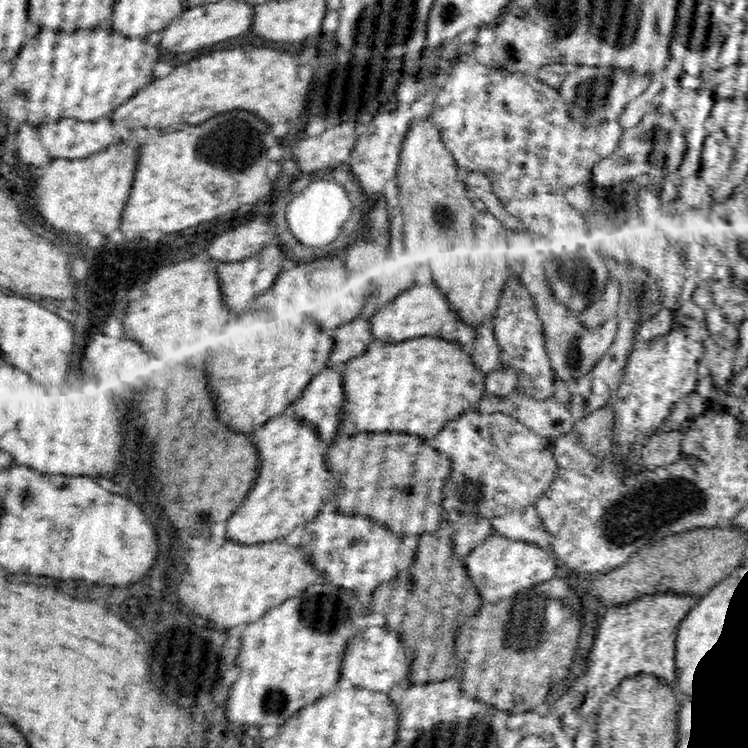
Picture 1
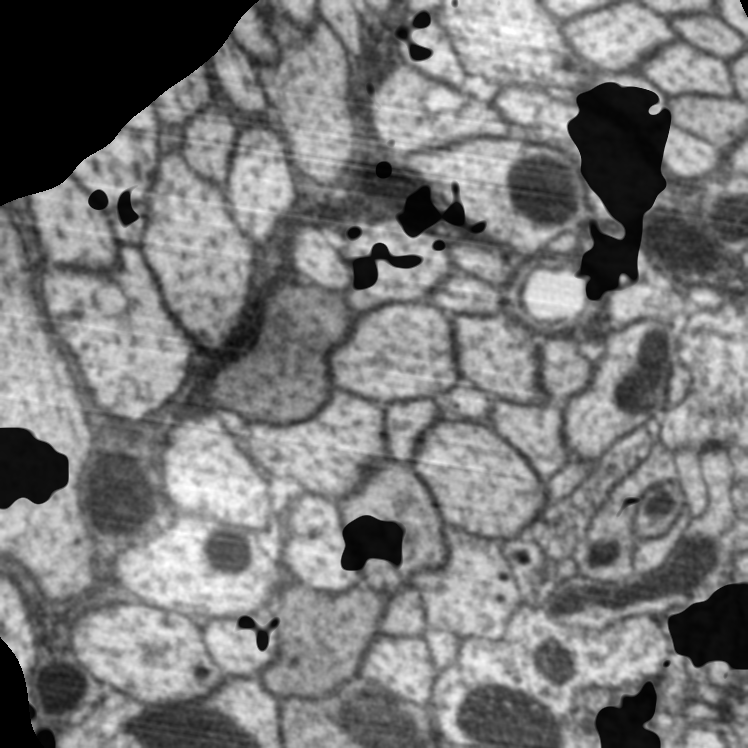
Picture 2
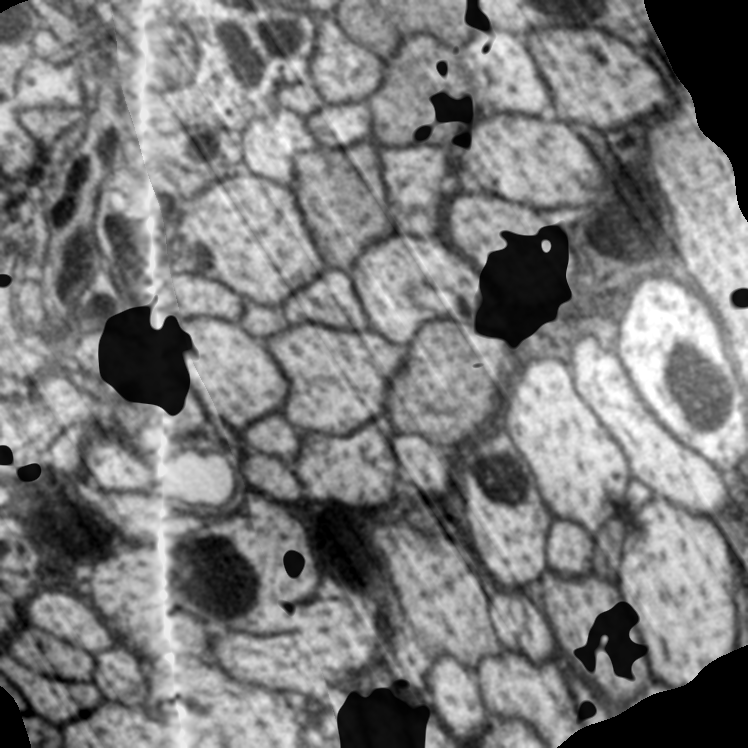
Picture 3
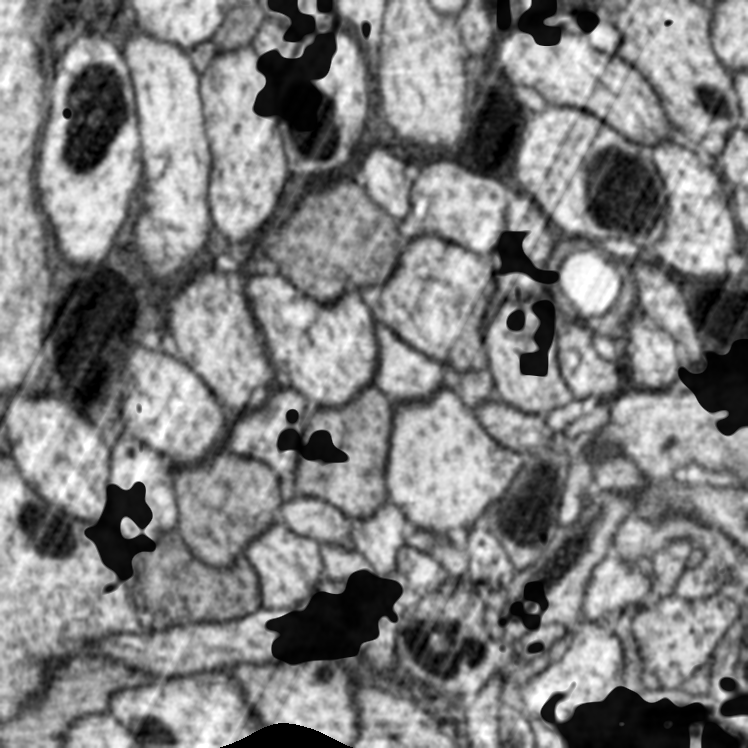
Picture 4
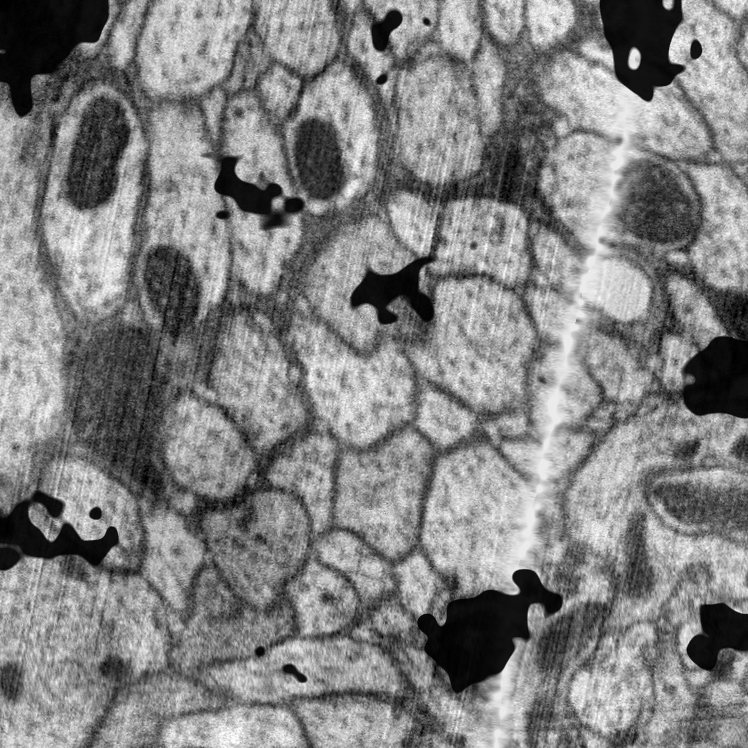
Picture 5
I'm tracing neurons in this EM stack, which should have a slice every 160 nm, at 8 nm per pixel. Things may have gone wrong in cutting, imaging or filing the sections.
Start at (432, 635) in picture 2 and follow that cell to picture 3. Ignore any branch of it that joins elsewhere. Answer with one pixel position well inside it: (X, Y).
(305, 100)

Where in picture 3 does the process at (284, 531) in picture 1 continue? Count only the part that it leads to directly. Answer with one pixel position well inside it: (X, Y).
(402, 282)

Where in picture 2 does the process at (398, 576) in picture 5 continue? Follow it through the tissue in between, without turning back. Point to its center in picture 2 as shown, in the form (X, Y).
(475, 592)

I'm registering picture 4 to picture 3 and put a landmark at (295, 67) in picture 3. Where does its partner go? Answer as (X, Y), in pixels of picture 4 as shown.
(310, 573)

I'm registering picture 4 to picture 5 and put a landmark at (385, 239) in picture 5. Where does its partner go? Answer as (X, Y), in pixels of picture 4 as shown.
(376, 219)

